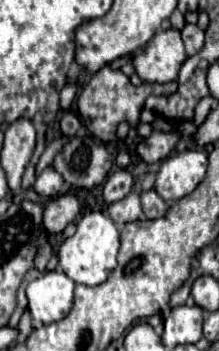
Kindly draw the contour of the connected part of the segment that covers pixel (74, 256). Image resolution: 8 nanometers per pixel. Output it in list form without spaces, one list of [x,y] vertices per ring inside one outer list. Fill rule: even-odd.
[[[92,210],[80,218],[80,222],[76,224],[76,234],[60,246],[58,264],[60,264],[62,272],[68,278],[72,278],[76,284],[98,286],[116,268],[118,248],[120,248],[120,232],[116,228],[116,224],[112,222],[112,218],[98,210]]]

